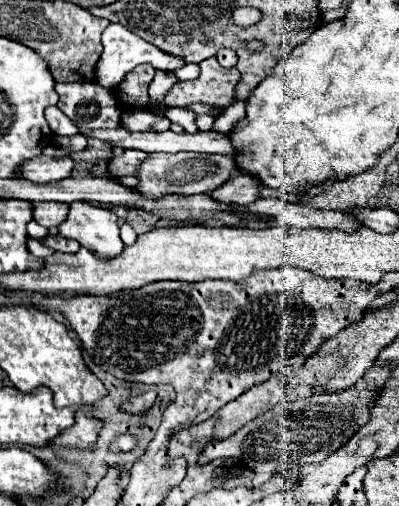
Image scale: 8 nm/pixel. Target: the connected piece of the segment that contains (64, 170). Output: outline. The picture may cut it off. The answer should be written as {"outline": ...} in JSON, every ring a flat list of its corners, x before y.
{"outline":[[37,155,21,167,21,177,33,183,57,183,71,175,75,161,71,157]]}

